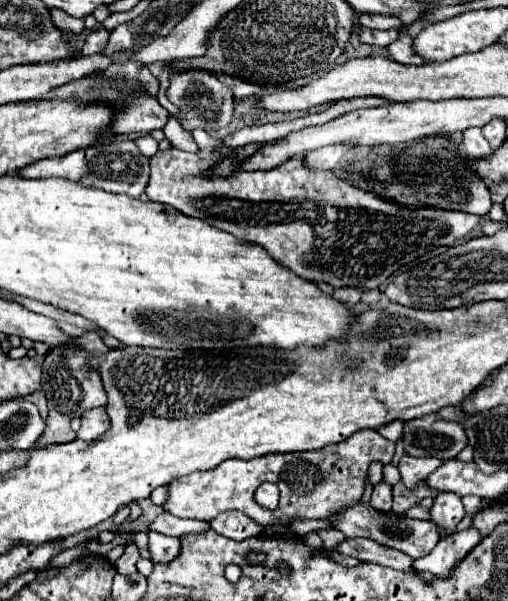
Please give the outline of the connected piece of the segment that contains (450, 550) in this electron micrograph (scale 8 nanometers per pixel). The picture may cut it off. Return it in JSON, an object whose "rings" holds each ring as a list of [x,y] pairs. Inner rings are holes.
{"rings":[[[469,527],[463,531],[457,531],[453,535],[443,537],[437,547],[421,557],[413,561],[413,569],[415,571],[431,571],[437,577],[447,577],[451,573],[451,569],[481,541],[481,531]]]}

